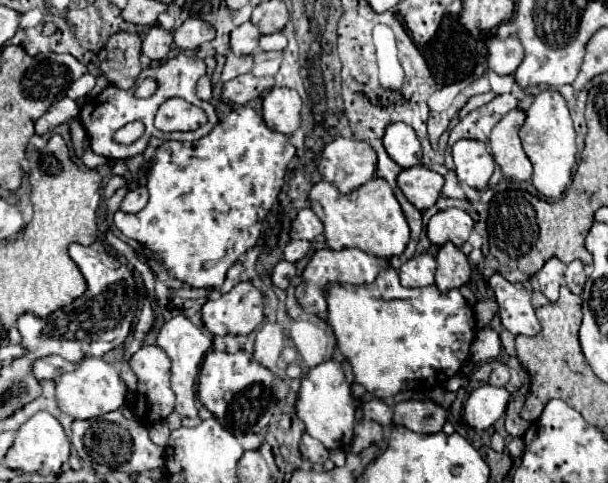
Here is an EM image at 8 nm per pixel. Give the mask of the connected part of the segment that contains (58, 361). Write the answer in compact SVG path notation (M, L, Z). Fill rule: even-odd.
M47 355L43 359L35 359L35 363L31 363L31 371L35 375L35 379L57 379L59 375L73 371L77 365L69 363L67 359L59 357L59 355Z

